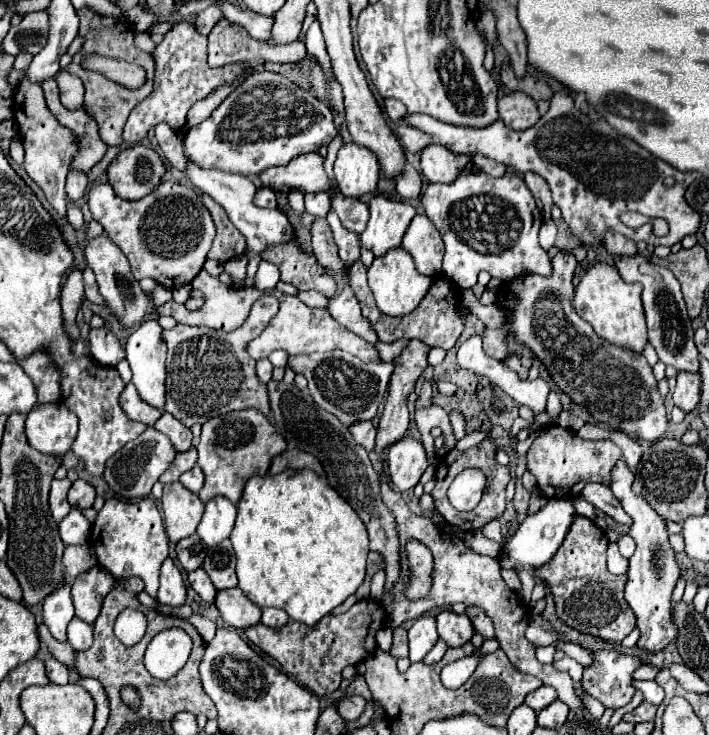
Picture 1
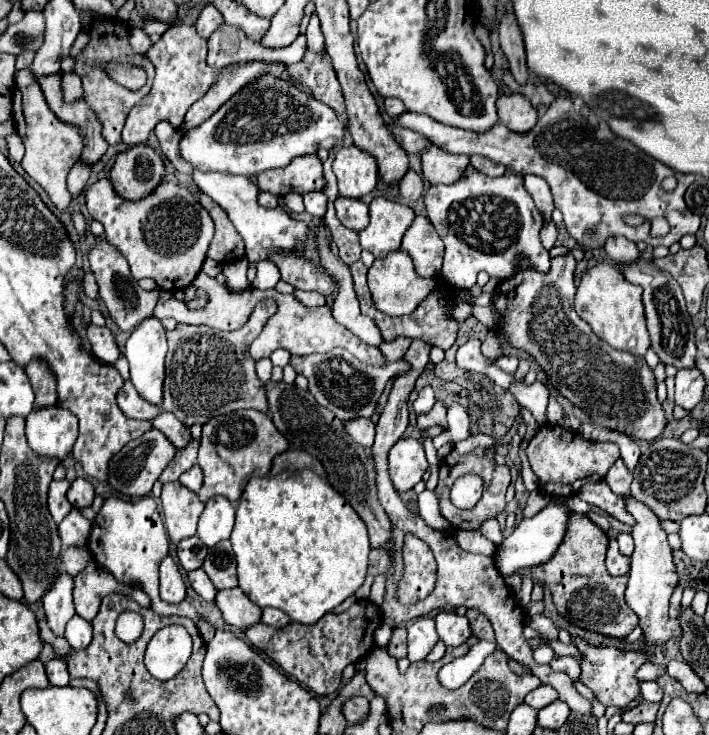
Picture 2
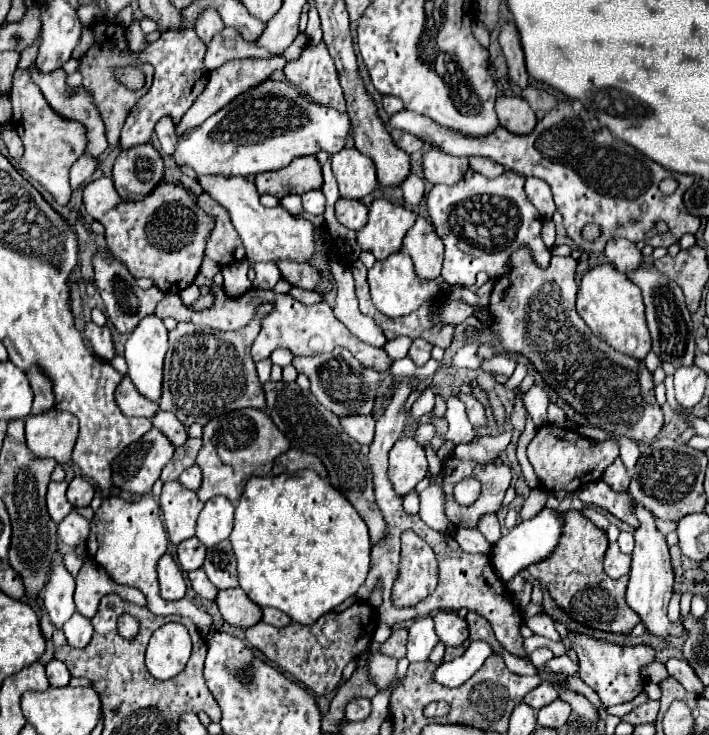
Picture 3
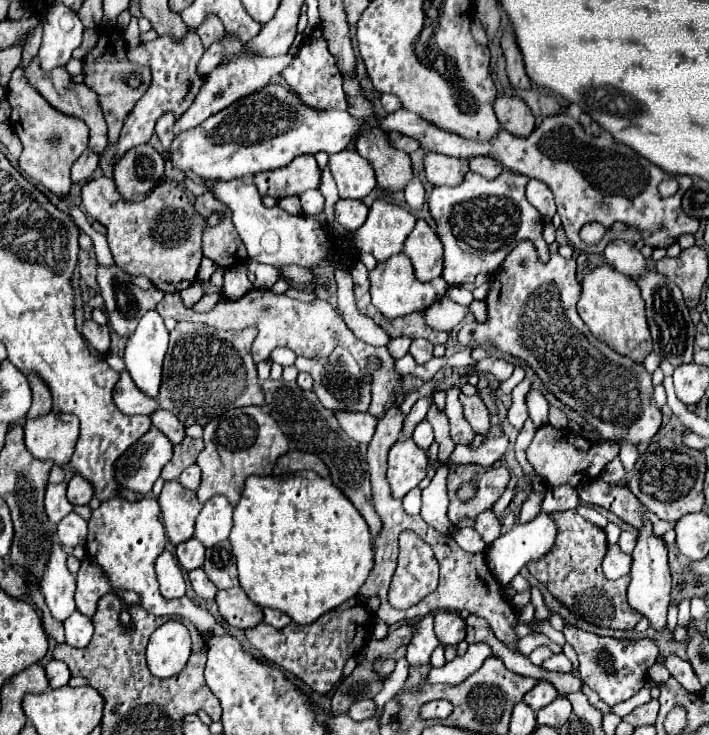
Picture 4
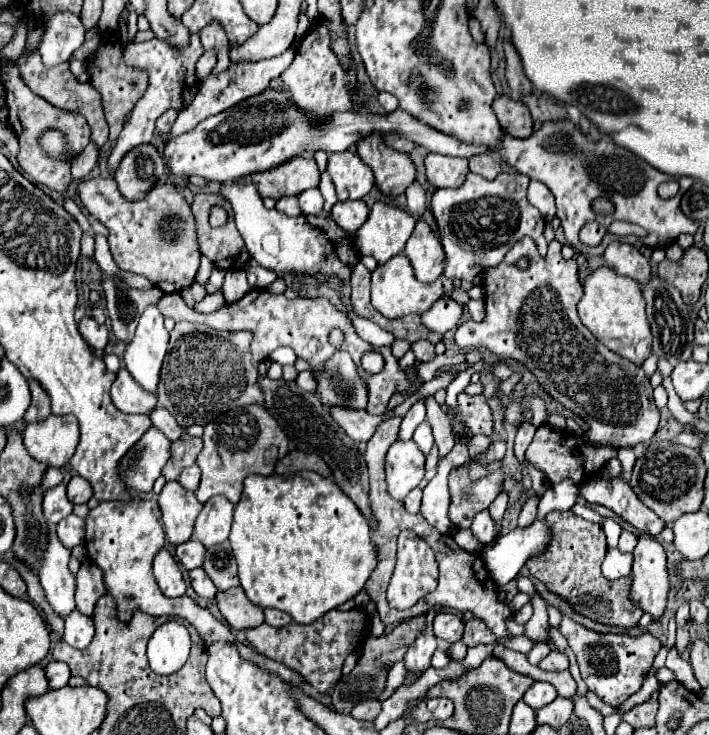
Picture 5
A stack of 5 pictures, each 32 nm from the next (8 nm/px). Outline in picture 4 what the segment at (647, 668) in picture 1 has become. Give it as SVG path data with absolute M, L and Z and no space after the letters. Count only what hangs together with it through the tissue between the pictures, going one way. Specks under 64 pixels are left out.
M654 664L650 670L648 670L648 676L654 678L658 684L664 684L668 678L670 678L670 672L666 666L660 666L660 664Z

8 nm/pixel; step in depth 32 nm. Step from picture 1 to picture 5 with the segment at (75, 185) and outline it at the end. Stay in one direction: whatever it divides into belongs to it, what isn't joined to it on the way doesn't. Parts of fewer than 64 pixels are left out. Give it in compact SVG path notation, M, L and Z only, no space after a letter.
M90 142L82 150L82 154L74 160L74 164L72 164L72 178L74 180L84 180L86 174L96 166L96 162L98 162L98 146L94 142Z

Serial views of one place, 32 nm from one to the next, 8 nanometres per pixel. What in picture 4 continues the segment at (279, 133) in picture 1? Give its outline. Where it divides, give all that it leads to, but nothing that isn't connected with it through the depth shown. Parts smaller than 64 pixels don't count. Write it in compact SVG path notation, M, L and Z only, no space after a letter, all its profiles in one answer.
M268 84L196 128L178 134L166 154L174 170L184 174L194 172L206 180L234 180L282 168L302 154L316 154L320 150L328 154L342 152L364 126L366 120L354 118L350 112L320 112L316 116L316 112L300 108L286 86Z

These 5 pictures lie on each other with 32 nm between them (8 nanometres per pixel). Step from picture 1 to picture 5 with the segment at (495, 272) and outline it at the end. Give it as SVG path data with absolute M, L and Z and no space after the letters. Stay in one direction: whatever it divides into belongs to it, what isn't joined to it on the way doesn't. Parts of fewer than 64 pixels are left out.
M470 172L460 188L440 188L434 192L432 212L446 252L444 274L448 280L468 282L468 266L498 266L504 260L504 254L522 236L534 238L538 252L544 256L548 248L544 238L546 222L542 214L526 200L528 184L530 178L520 172L500 172L494 180L486 180Z

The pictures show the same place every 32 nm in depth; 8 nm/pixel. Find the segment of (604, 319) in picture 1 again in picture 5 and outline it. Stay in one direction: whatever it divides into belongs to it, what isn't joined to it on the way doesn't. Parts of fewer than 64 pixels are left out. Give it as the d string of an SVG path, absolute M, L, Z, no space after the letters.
M608 266L594 270L584 280L584 296L578 302L578 316L602 344L636 366L642 366L644 356L648 356L652 350L652 334L644 316L644 298L640 284L632 278L616 274Z

